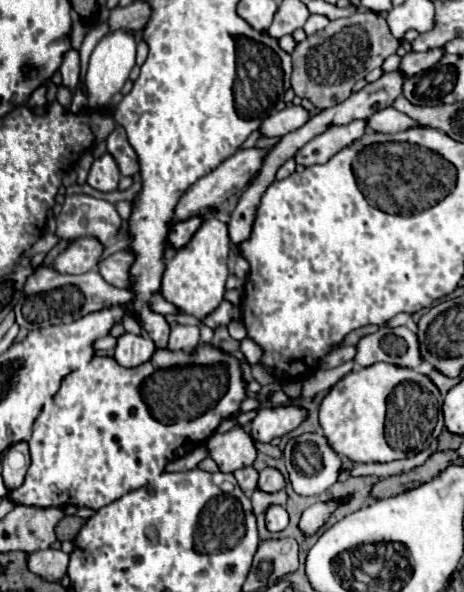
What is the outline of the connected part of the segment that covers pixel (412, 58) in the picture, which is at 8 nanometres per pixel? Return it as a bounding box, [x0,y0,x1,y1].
[400,48,444,78]

